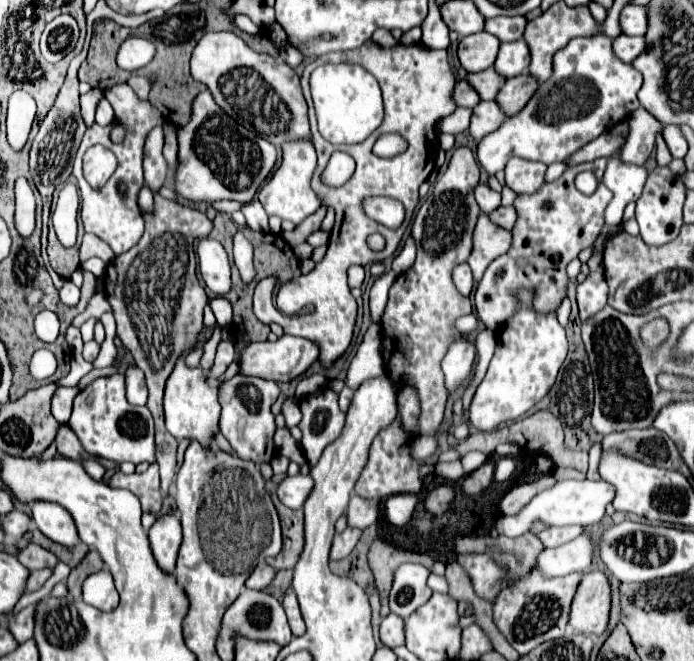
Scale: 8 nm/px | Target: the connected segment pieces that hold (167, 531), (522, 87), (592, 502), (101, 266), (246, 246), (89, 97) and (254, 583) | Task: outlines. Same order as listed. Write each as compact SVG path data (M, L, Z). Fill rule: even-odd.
M162 514L148 530L150 546L156 562L164 572L172 572L176 566L176 554L182 542L182 528L176 514Z
M522 74L508 78L500 88L496 100L506 112L506 116L514 116L528 104L528 100L534 96L536 90L538 90L538 80L530 74Z
M562 480L556 486L540 492L532 498L528 506L522 508L516 516L504 516L498 520L498 534L508 538L518 538L524 532L528 532L532 520L544 520L548 526L568 526L568 524L580 524L580 526L592 526L598 524L604 514L606 506L612 504L616 496L616 490L606 480Z
M90 258L90 260L86 260L86 262L82 264L82 268L84 268L84 270L90 270L96 278L100 278L100 276L106 272L106 264L104 264L100 258Z
M238 232L234 236L234 264L240 270L240 276L244 282L250 282L254 278L254 268L252 268L252 244L250 240Z
M96 88L80 96L82 118L84 118L87 127L90 127L95 123L96 106L98 106L98 102L100 102L102 98L104 98L102 90L96 90Z
M262 560L262 562L258 562L258 566L250 574L250 578L246 580L246 586L256 588L256 590L264 590L264 588L268 588L272 584L274 576L276 576L276 568L272 568L270 564L266 564Z

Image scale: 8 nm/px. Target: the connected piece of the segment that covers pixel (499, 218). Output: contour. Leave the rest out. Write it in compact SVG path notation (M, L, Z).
M500 206L498 210L494 210L492 214L490 214L490 220L494 220L498 226L502 226L502 228L506 228L506 230L512 230L514 228L514 224L516 224L516 220L518 220L518 214L516 214L516 208L514 206Z

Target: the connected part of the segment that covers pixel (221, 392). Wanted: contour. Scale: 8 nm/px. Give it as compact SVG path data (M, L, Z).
M236 374L234 378L218 386L218 400L224 410L224 420L220 420L220 432L242 460L264 464L274 458L272 438L276 432L276 422L270 408L276 402L278 394L280 394L280 386L276 382L250 378L244 374Z

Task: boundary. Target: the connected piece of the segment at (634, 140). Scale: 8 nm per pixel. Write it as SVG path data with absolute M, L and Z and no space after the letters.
M638 108L632 112L632 116L628 116L628 124L630 124L630 134L628 134L628 142L624 144L624 148L620 150L620 160L624 164L644 164L646 158L650 156L650 152L654 150L654 140L656 134L662 132L664 124L658 122L646 108Z

